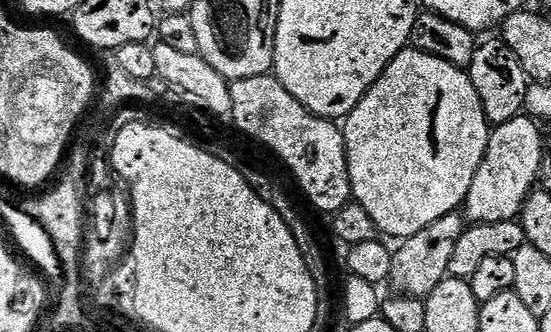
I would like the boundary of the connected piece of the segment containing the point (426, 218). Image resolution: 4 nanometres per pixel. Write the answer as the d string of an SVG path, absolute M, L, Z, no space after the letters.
M406 48L382 72L382 76L362 96L354 109L343 119L342 129L344 132L344 143L348 149L348 167L350 168L350 180L352 181L352 196L355 201L366 208L370 220L374 220L377 231L381 235L389 234L395 240L403 240L422 232L434 220L442 220L447 214L455 214L463 207L464 198L470 192L470 184L474 184L474 172L478 172L478 164L482 164L488 135L490 133L490 123L488 117L484 114L482 100L478 100L478 92L474 92L474 84L468 79L467 73L461 67L450 64L438 56L430 56L421 50Z

